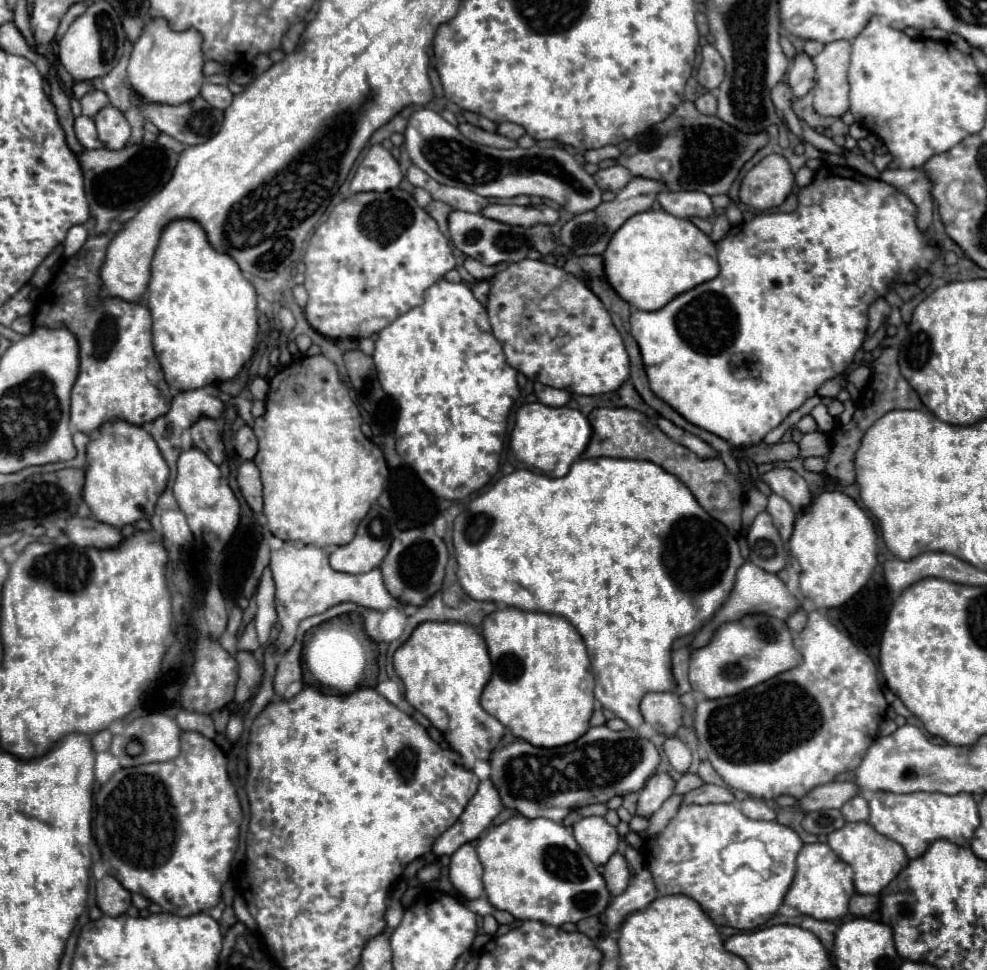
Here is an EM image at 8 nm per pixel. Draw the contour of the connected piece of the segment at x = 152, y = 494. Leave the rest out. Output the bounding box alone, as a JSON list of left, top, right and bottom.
[83,420,169,528]

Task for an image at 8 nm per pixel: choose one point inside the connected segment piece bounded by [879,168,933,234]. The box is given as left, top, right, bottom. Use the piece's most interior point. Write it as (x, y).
(912, 183)

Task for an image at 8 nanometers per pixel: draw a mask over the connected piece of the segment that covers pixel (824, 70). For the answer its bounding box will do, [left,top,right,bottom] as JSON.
[813,40,851,116]

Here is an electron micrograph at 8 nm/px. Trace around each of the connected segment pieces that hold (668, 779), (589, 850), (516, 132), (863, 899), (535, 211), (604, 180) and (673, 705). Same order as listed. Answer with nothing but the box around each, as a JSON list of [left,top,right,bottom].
[[637,772,675,816],[573,816,619,866],[497,122,525,140],[849,894,879,916],[483,204,559,228],[593,166,633,192],[641,692,683,736]]

